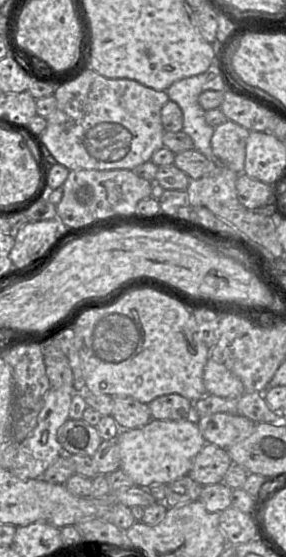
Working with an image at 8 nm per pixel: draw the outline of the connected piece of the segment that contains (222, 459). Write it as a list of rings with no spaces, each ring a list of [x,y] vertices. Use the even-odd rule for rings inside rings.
[[[206,443],[196,456],[188,476],[201,486],[223,483],[232,463],[227,449]]]

